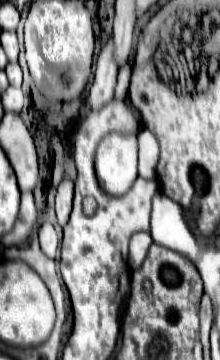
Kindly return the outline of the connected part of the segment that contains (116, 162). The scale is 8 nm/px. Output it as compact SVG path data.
M108 133L96 151L96 177L104 191L110 195L124 195L134 179L138 161L138 137L134 133Z

